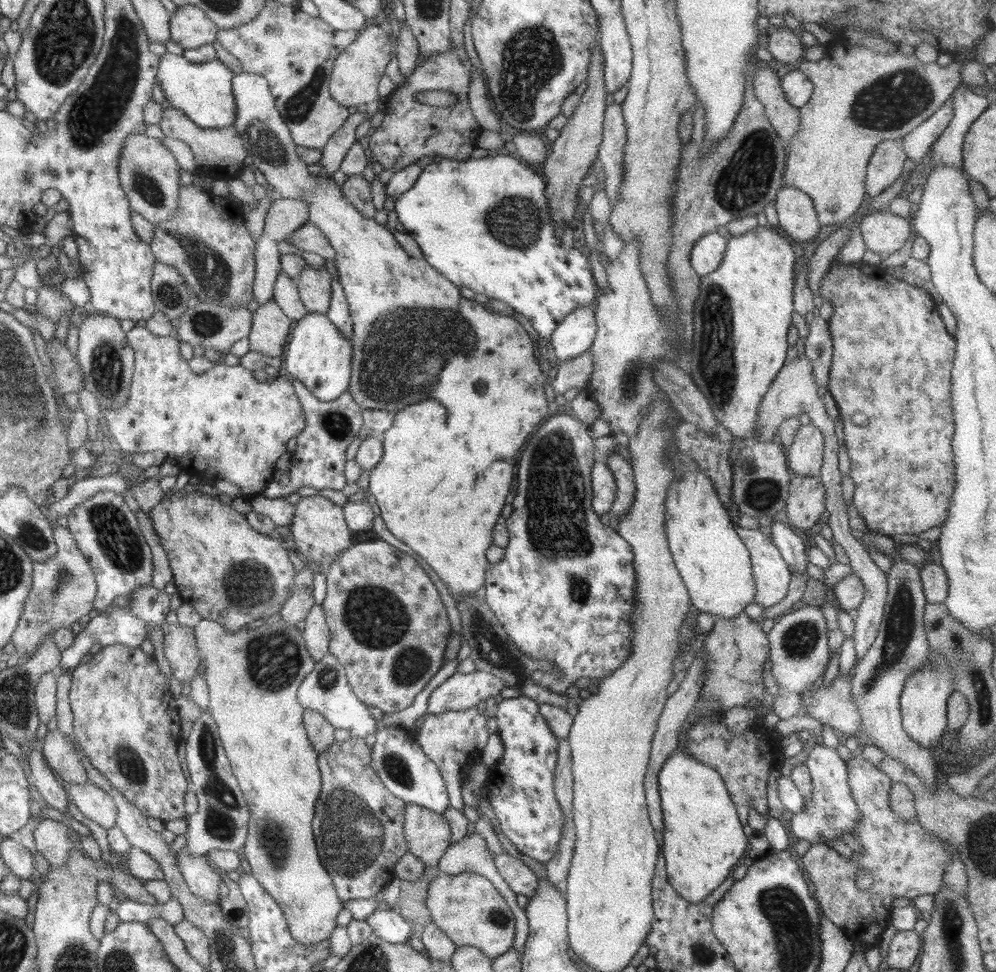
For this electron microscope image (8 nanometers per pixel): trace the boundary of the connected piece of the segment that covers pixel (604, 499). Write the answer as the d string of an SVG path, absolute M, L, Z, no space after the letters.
M595 462L591 470L593 497L591 505L596 514L611 510L616 494L616 481L611 470L604 462Z

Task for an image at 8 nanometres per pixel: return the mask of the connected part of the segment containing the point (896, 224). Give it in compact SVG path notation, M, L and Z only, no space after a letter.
M888 210L866 215L860 223L865 247L879 255L892 255L912 236L908 221L909 218L896 216Z

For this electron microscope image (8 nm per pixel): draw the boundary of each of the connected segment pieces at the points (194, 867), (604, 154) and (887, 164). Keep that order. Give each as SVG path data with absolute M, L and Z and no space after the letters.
M180 849L174 855L190 892L206 902L218 904L222 878L210 867L208 858L189 853L186 849Z
M613 103L606 107L603 120L603 139L598 149L597 160L602 162L605 177L604 191L614 206L618 200L618 191L624 178L624 153L626 129L621 104Z
M901 139L884 140L877 145L866 169L866 192L871 198L887 190L901 177L907 155Z

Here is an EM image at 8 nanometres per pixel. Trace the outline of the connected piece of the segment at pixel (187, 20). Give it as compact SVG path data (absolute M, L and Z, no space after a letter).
M193 4L178 6L169 18L171 40L183 49L200 48L217 41L219 28L209 16Z

